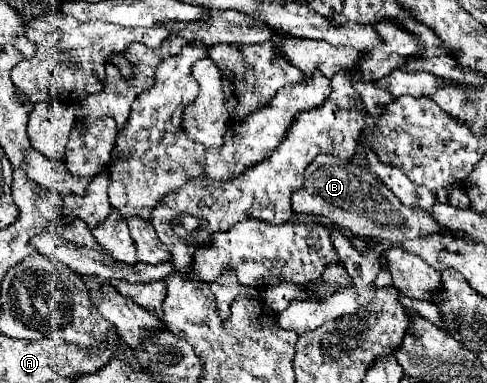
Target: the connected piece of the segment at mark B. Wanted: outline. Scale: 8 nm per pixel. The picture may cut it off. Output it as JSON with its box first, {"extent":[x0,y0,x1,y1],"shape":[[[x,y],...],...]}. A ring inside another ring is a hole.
{"extent":[292,147,440,247],"shape":[[[360,147],[358,153],[346,161],[334,155],[318,155],[306,169],[306,187],[292,197],[292,209],[298,215],[324,217],[336,227],[348,229],[356,237],[374,237],[382,247],[440,231],[430,213],[412,211],[390,193],[390,189],[372,173],[368,157]]]}

